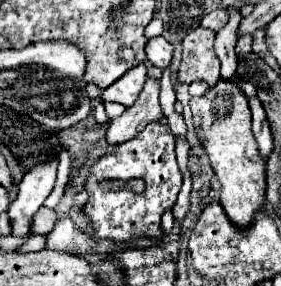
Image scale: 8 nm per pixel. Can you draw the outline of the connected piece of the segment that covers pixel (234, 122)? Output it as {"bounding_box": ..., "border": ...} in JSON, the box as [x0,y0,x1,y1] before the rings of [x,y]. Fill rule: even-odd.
{"bounding_box":[191,81,265,229],"border":[[[219,81],[203,97],[191,99],[195,133],[209,157],[209,163],[221,183],[221,207],[225,209],[231,223],[239,229],[249,229],[253,217],[265,205],[265,161],[259,153],[257,141],[251,131],[251,111],[247,97],[237,85]]]}

